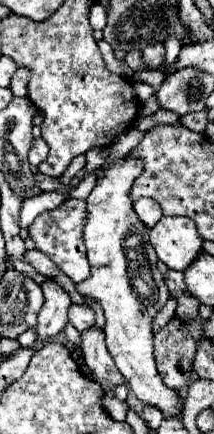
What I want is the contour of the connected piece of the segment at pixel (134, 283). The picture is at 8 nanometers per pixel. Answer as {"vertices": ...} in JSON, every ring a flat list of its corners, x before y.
{"vertices":[[127,156,117,160,105,170,105,176,97,182,87,196,87,218,83,238,87,246,87,258,91,264,91,276,77,284,79,294,93,296,101,302,107,324,107,348,125,376,131,392,149,406,163,412,165,418,179,418,183,412,183,400,177,390,163,386,153,356,153,320,157,312,169,300,169,290,163,276,157,270,155,250,147,244,149,232,133,210,129,190,133,180,141,174,143,164,129,160]]}

